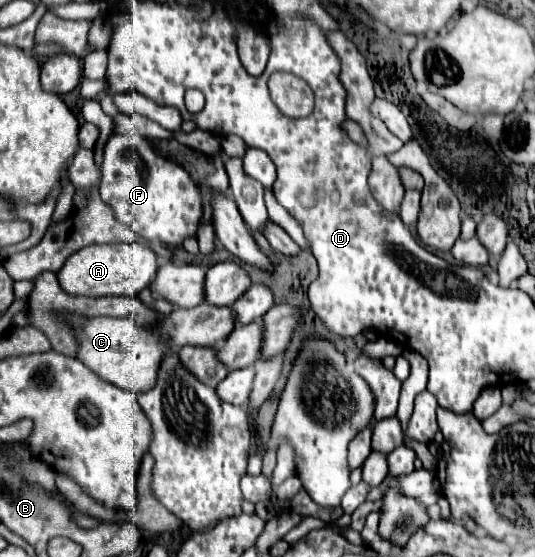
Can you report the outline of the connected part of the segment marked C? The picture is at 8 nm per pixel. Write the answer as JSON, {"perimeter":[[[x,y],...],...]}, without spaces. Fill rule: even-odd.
{"perimeter":[[[208,302],[190,310],[178,308],[152,330],[136,326],[130,318],[92,318],[80,322],[76,320],[76,336],[80,342],[78,358],[106,382],[130,390],[132,394],[140,394],[154,386],[160,366],[158,362],[162,362],[166,352],[180,350],[184,344],[218,346],[230,336],[234,326],[236,320],[232,308],[210,306]]]}

